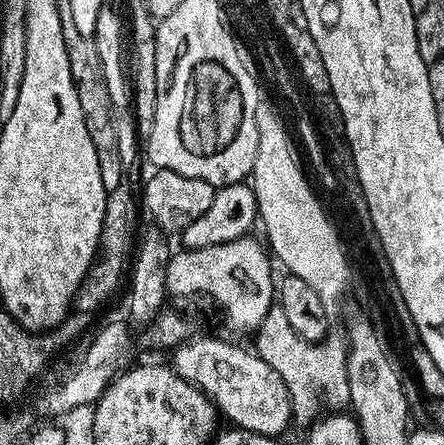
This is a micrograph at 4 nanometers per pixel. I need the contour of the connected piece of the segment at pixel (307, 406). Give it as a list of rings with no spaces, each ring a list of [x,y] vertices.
[[[273,306],[265,314],[261,326],[254,333],[254,351],[281,374],[291,395],[291,410],[304,426],[310,425],[320,415],[319,407],[324,404],[327,410],[343,410],[350,405],[349,378],[347,377],[346,343],[327,344],[300,340],[293,326],[285,319],[278,306]]]

